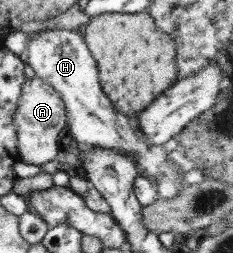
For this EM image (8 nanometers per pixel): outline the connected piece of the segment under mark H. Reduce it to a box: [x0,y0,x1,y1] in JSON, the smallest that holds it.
[21,29,187,199]

